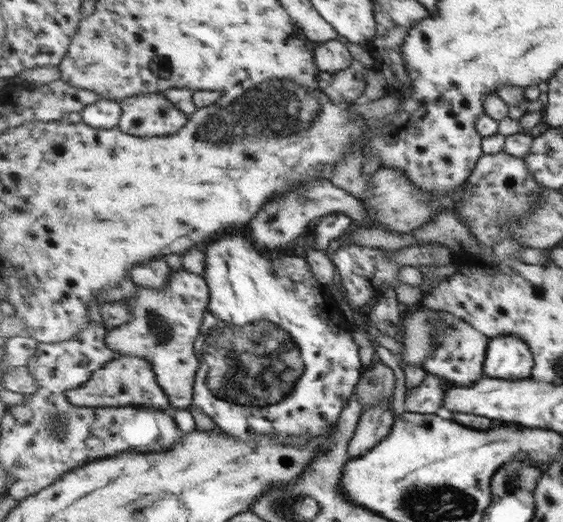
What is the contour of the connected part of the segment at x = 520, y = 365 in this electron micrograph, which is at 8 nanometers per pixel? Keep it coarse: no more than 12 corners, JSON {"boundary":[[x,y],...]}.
{"boundary":[[519,336],[491,339],[488,377],[532,377],[534,353]]}

